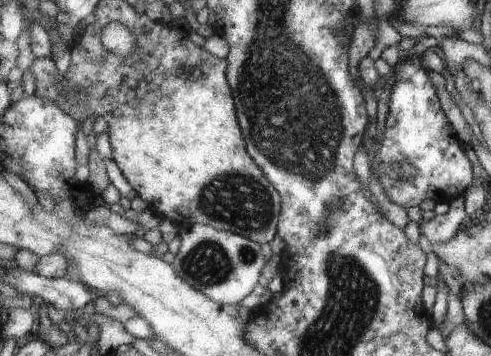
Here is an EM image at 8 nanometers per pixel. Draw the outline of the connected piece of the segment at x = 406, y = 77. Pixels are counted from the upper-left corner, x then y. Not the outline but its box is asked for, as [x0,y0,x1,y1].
[363,57,475,210]

